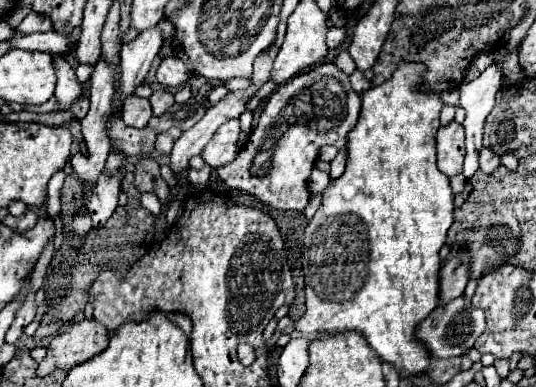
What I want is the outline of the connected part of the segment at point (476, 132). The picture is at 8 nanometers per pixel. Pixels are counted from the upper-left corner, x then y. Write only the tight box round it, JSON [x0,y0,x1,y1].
[459,64,501,178]

